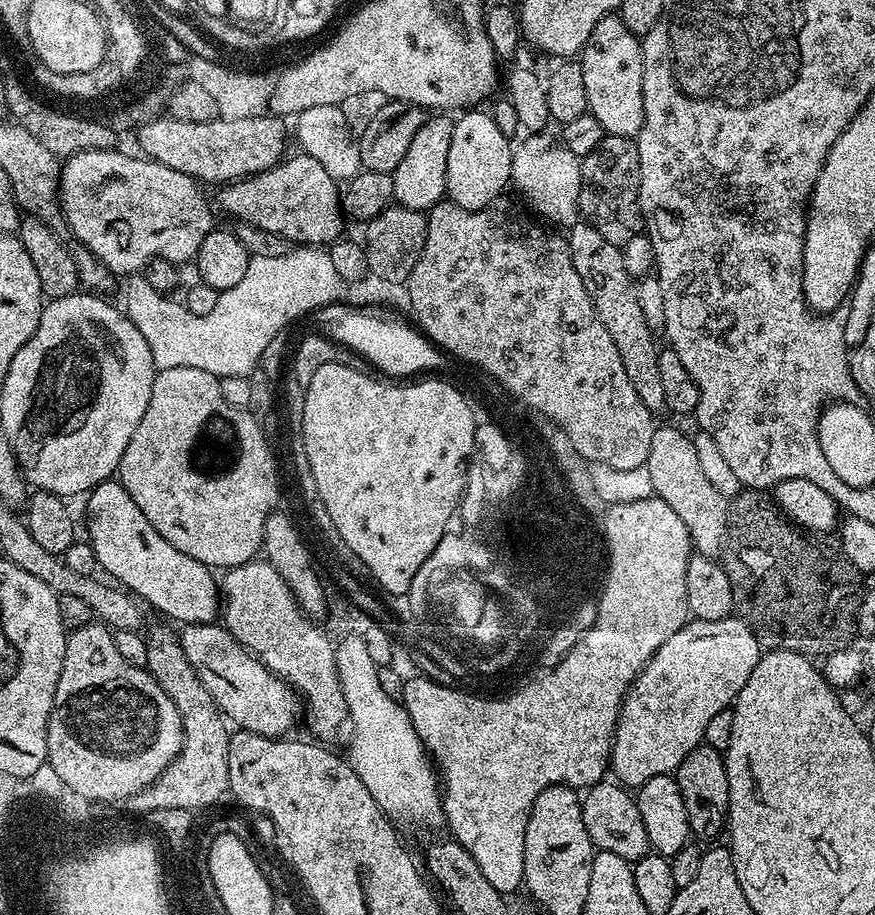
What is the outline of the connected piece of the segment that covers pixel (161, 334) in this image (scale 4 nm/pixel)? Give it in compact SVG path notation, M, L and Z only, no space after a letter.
M296 246L278 258L251 257L238 286L220 293L218 306L201 316L190 314L179 299L167 300L144 274L133 274L123 284L123 311L146 338L157 369L194 366L194 370L206 370L217 378L248 376L259 365L268 343L281 335L291 320L342 299L346 289L320 246Z

